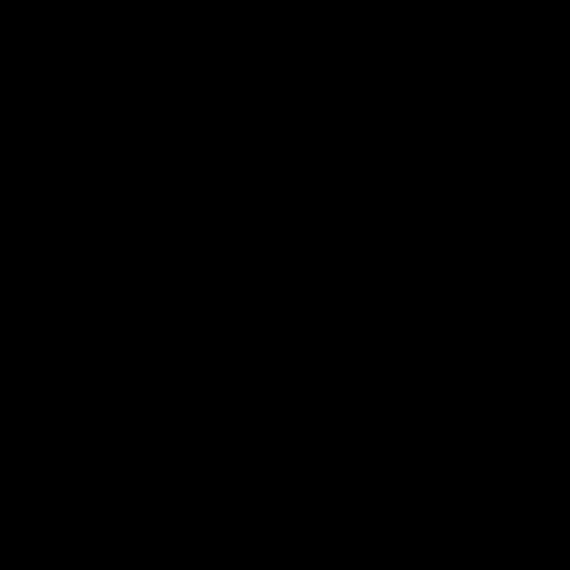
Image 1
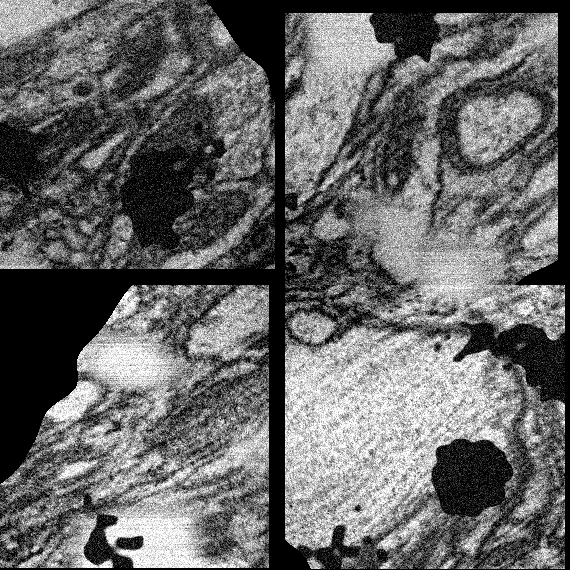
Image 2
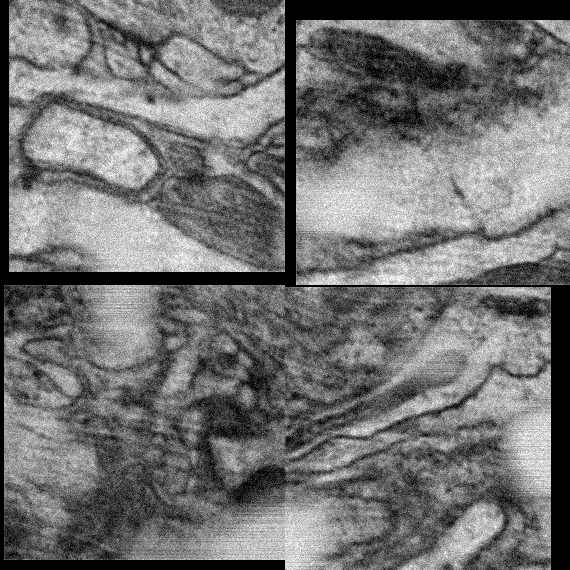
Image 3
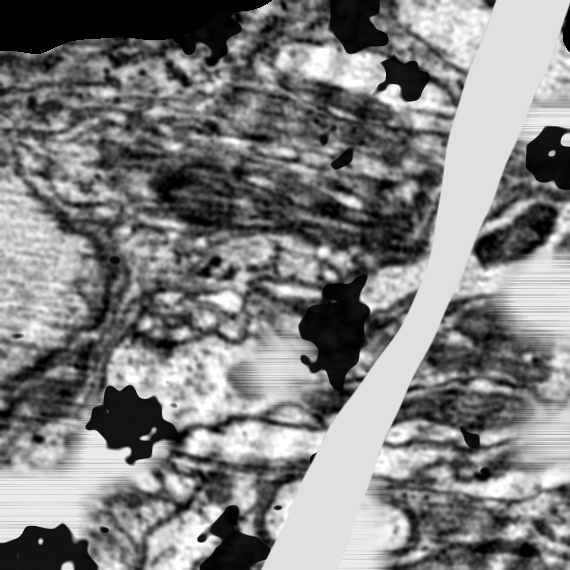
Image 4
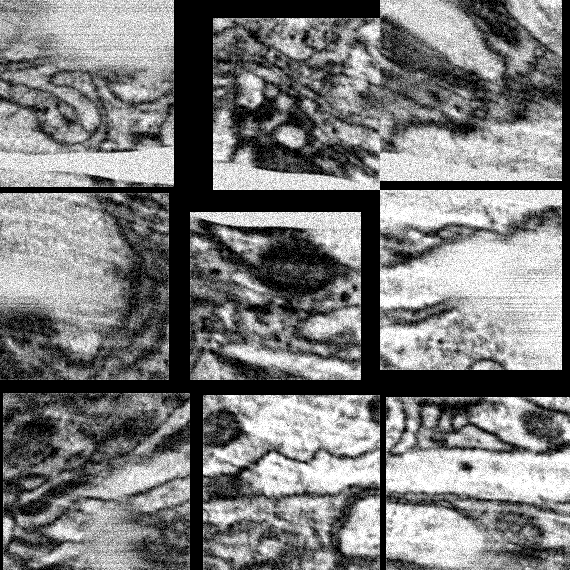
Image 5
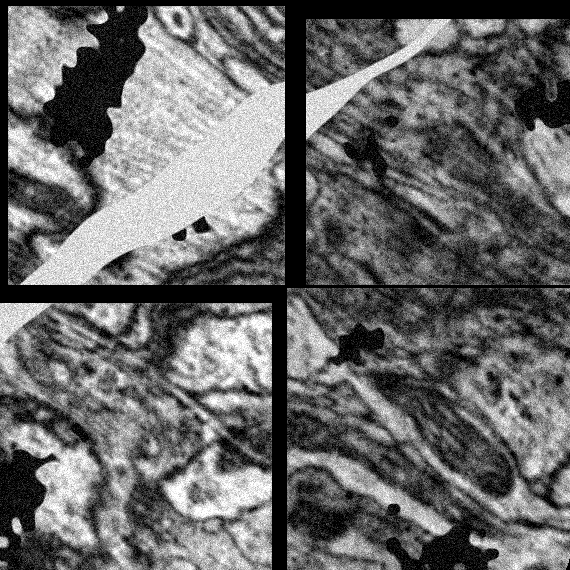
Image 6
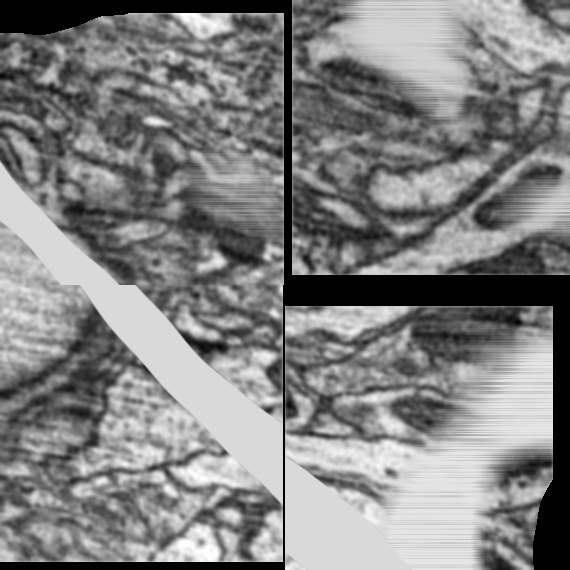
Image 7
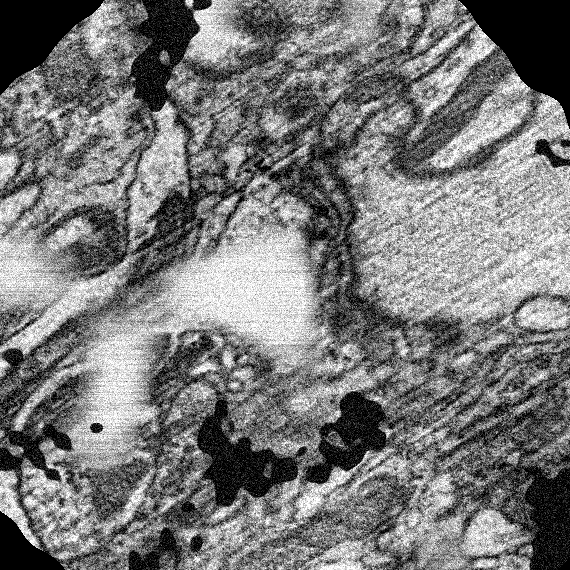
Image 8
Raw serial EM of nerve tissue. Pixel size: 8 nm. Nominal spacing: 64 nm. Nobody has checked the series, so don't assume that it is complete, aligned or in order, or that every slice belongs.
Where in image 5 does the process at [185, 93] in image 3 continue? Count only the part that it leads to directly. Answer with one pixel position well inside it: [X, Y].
[470, 438]

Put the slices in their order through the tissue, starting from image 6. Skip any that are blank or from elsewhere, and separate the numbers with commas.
6, 8, 2, 4, 7, 5, 3

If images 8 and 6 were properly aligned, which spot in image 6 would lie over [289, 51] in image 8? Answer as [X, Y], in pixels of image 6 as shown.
[37, 401]

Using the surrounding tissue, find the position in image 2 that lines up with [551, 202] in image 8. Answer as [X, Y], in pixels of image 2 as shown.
[315, 462]

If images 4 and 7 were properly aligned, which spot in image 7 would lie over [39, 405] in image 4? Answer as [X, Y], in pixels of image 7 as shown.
[47, 430]

